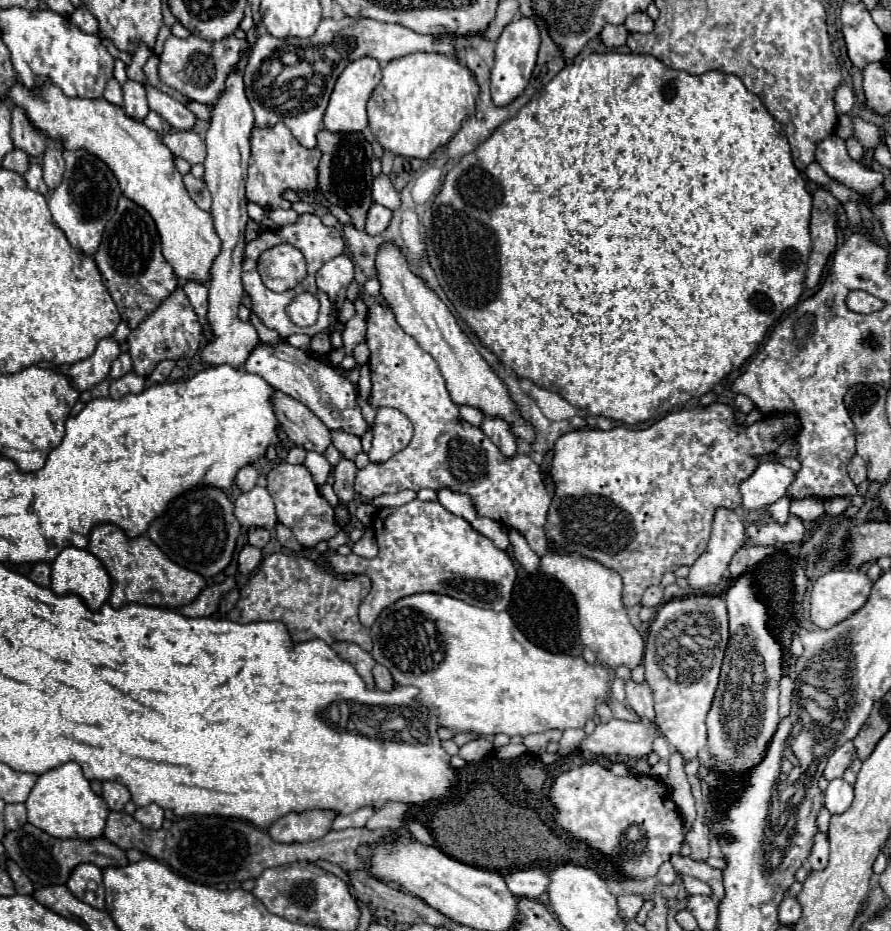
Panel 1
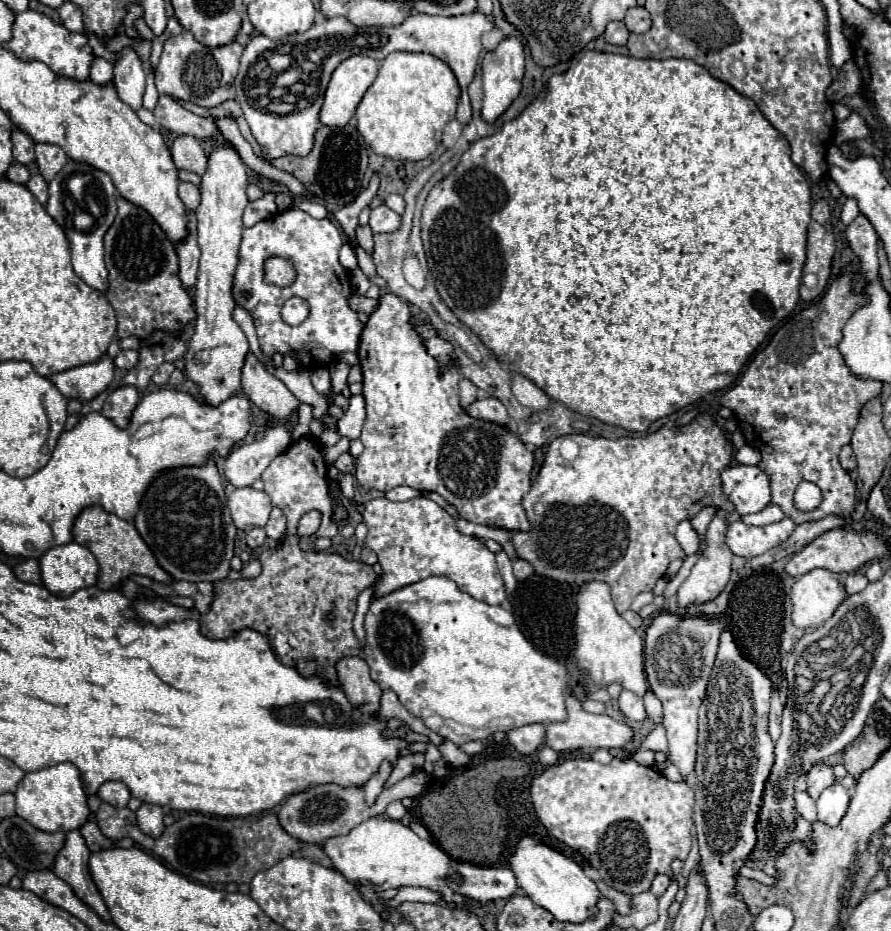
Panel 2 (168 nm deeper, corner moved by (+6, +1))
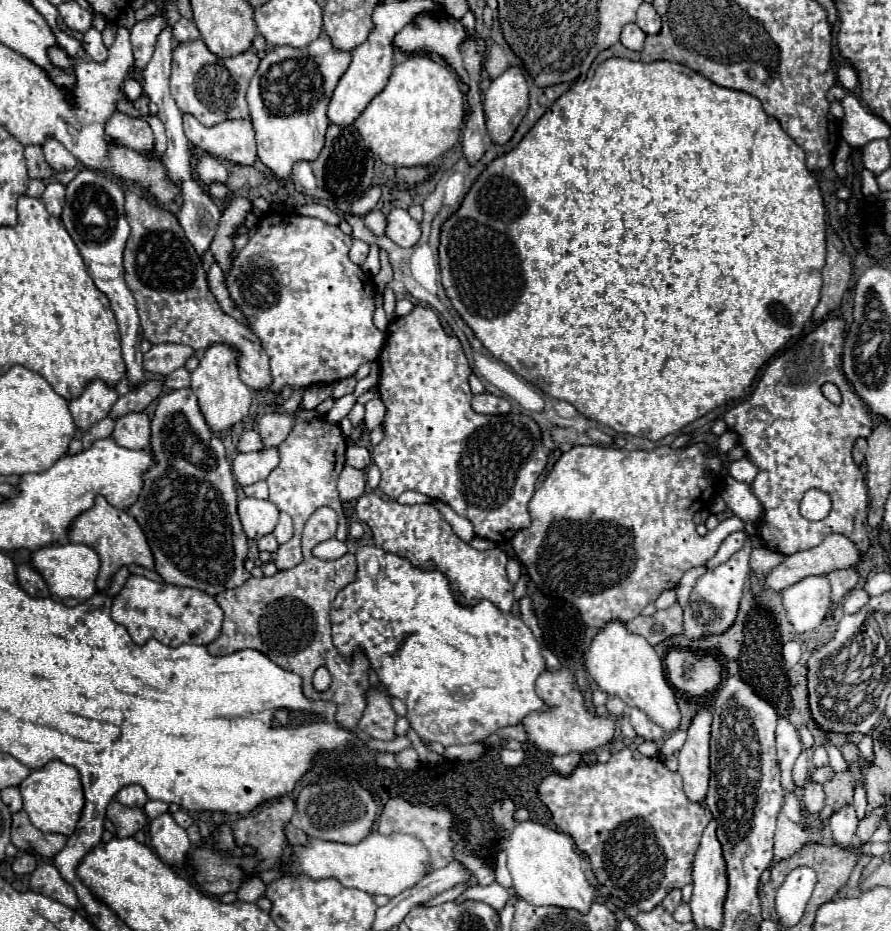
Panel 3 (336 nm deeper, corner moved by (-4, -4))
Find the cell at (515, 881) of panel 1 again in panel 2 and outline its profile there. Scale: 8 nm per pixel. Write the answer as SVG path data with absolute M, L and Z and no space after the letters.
M453 862L453 866L457 866L465 882L461 886L451 882L451 886L473 900L489 902L497 898L511 898L519 890L517 878L509 868L483 868L465 862Z

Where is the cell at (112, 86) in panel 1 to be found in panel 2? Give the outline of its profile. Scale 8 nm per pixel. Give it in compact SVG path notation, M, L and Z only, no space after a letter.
M95 58L93 66L91 66L91 80L97 86L105 86L113 80L113 64L107 62L105 58Z

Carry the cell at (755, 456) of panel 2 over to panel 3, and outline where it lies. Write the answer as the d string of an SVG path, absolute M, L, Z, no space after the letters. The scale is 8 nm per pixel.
M739 459L739 461L733 461L733 463L727 467L727 473L729 473L733 479L749 485L749 483L755 479L755 475L757 475L757 467L755 467L753 463L749 463L747 459Z

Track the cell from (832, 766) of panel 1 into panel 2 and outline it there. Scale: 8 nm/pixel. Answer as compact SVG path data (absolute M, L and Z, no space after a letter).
M821 762L821 764L815 764L809 774L807 774L807 784L809 784L809 790L807 794L811 798L819 798L819 794L829 788L831 784L835 784L835 774L833 774L833 766Z

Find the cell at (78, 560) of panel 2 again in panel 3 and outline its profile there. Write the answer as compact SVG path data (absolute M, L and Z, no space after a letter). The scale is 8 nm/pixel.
M65 543L65 545L49 545L41 547L31 553L31 565L35 571L39 571L49 587L51 599L59 601L67 607L75 607L83 601L87 601L97 589L95 579L99 573L99 555L87 547L77 543Z

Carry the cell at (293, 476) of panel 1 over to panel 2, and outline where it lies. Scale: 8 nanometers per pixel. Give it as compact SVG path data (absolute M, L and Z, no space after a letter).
M307 436L291 444L285 452L281 452L263 472L261 480L265 482L265 492L271 498L271 504L281 508L283 514L287 516L287 534L293 536L297 534L297 522L301 520L303 514L309 510L321 512L321 528L313 536L305 536L299 540L299 546L303 550L313 550L317 538L335 538L339 532L339 526L333 522L331 512L331 498L329 498L329 486L327 486L327 464L323 460L323 452L317 444L319 440L315 436Z

